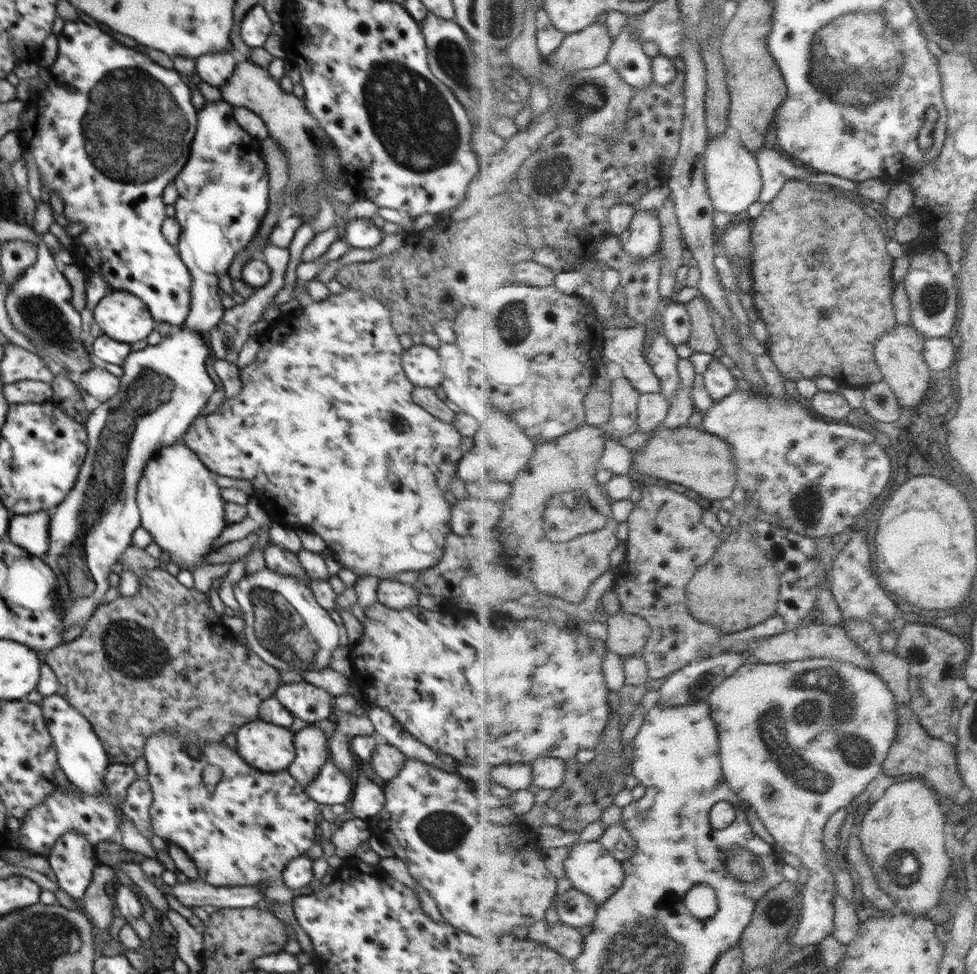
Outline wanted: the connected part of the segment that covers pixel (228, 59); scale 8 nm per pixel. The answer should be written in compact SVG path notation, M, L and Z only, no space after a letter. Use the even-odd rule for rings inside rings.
M231 52L204 54L195 60L195 72L198 76L210 86L218 89L228 82L236 66L236 60Z

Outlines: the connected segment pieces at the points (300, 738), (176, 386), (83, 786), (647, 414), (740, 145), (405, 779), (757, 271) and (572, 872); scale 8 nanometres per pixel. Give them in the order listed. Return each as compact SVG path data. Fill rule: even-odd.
M317 724L294 732L295 760L287 769L305 789L328 761L328 736Z
M182 325L173 329L170 336L164 336L160 344L148 345L143 350L131 352L121 366L124 373L120 377L118 393L89 415L85 424L88 450L84 464L68 496L49 510L50 549L41 557L56 573L60 598L58 605L64 611L66 628L74 624L85 628L86 621L92 617L110 588L108 575L112 572L111 566L118 562L122 552L132 544L132 535L141 523L136 491L144 466L150 458L154 458L160 448L166 448L181 440L206 407L210 396L217 390L213 377L208 375L208 368L206 370L206 360L211 350L201 336Z
M56 693L44 697L40 707L46 721L46 729L54 741L59 768L64 771L68 781L86 795L96 797L102 793L105 790L106 770L111 763L104 751L102 741L92 730L90 721Z
M663 392L641 393L639 402L639 422L642 431L654 432L669 418L672 402Z
M733 129L709 139L706 172L710 196L718 211L730 212L735 216L739 212L750 210L750 206L760 200L760 194L764 190L764 180L762 180L758 156L744 144Z
M408 759L402 771L395 778L385 783L383 794L386 798L386 803L382 806L379 814L366 820L369 830L374 830L371 836L376 836L378 840L385 842L388 846L392 846L394 857L400 858L400 860L408 864L408 872L410 872L414 880L418 881L420 886L428 891L428 895L436 901L437 907L446 922L472 936L492 936L494 934L502 936L502 934L526 933L534 924L546 920L546 914L548 914L552 902L558 899L558 879L546 866L546 851L541 848L540 840L538 839L539 834L534 828L526 825L500 826L500 824L495 824L489 818L491 812L490 802L488 802L486 814L482 811L482 802L476 802L475 789L478 787L476 784L465 780L457 772L450 774L450 772L442 771L415 759Z
M790 179L782 192L767 205L764 205L764 211L757 218L758 225L753 229L753 272L756 280L754 284L755 307L758 308L758 314L762 312L762 318L768 322L770 328L771 340L768 344L769 353L773 356L776 364L780 367L784 378L798 381L801 378L814 378L814 374L828 374L836 378L839 386L866 388L867 386L884 381L884 371L878 364L877 357L874 356L876 342L887 336L888 332L893 332L894 327L898 325L896 318L896 308L894 308L894 290L896 290L896 280L894 280L894 268L896 260L890 256L890 236L886 236L884 228L880 222L858 204L858 200L850 200L850 196L836 194L837 190L822 190L822 186L811 183L810 180Z
M602 838L588 843L575 843L564 864L573 886L590 894L600 906L604 906L610 898L613 898L626 882L625 864L617 856L614 856L609 848L606 848Z

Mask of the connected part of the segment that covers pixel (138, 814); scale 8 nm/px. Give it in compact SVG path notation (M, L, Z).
M144 778L134 780L128 786L123 802L123 812L133 821L142 835L152 838L151 819L149 808L152 805L153 793L149 782Z

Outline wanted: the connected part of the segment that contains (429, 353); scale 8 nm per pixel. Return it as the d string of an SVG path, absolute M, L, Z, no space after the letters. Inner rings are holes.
M423 344L412 346L403 352L401 362L408 380L414 386L440 387L440 358L434 348Z

